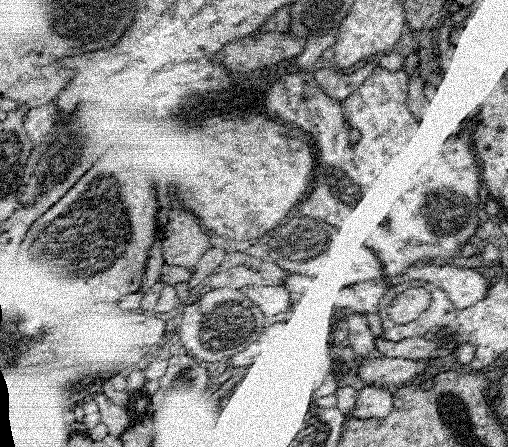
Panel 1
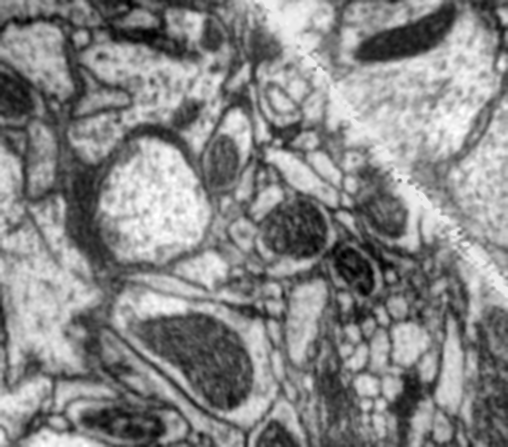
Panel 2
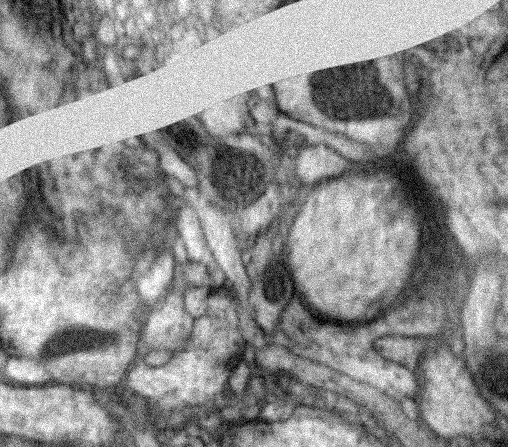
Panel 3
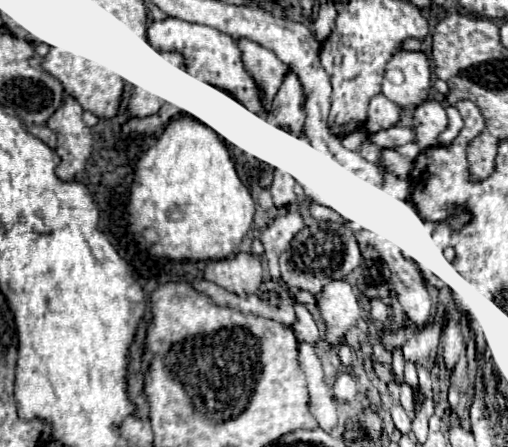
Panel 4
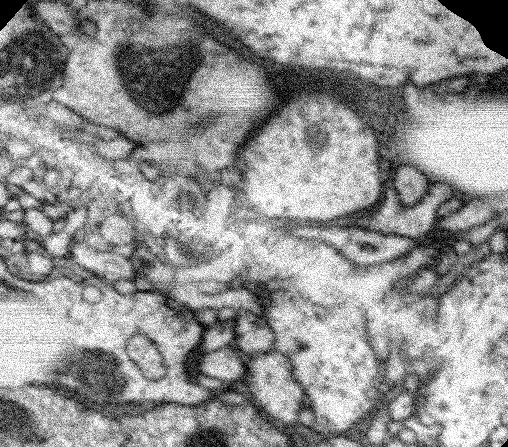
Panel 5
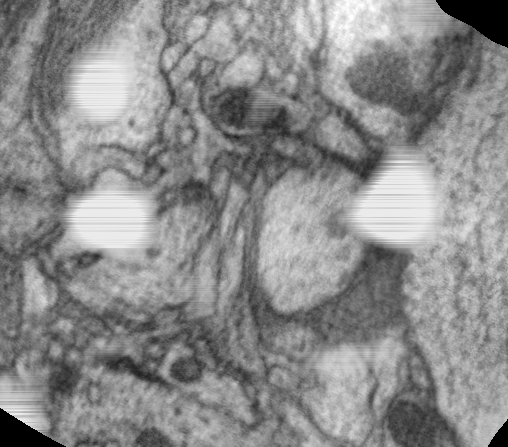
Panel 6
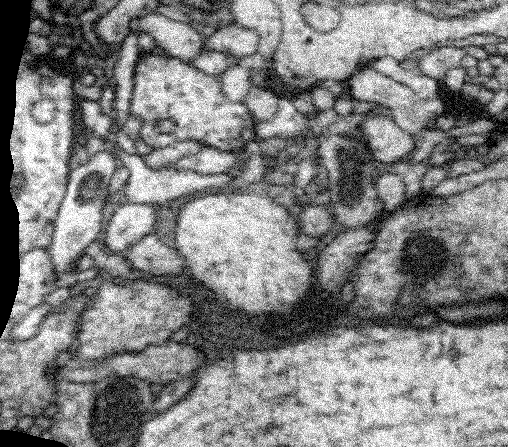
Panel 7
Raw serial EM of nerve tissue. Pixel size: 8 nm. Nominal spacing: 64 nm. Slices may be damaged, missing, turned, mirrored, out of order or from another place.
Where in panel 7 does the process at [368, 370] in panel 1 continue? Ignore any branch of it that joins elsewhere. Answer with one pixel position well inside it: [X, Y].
[180, 39]

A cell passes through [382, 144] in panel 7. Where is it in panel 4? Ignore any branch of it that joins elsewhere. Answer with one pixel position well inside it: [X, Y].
[338, 305]

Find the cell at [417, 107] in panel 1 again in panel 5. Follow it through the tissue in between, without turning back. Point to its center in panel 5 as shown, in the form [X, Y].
[426, 279]

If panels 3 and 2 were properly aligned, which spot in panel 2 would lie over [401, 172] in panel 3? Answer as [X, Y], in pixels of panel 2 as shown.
[109, 258]

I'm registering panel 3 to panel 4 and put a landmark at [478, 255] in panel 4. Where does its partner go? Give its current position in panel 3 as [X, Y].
[69, 80]

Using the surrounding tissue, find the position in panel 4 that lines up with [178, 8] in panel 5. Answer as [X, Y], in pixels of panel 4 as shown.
[146, 402]

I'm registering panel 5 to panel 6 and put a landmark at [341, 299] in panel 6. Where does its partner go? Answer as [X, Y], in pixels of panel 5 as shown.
[379, 137]

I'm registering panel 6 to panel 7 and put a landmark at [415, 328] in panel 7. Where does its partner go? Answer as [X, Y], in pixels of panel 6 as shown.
[432, 111]

